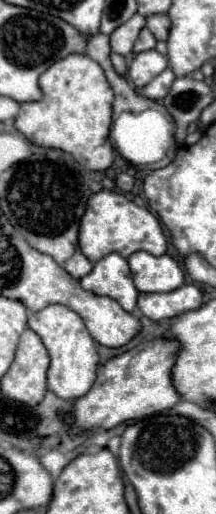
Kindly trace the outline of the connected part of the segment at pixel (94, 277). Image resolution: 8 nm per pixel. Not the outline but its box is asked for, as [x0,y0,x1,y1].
[81,253,139,311]

